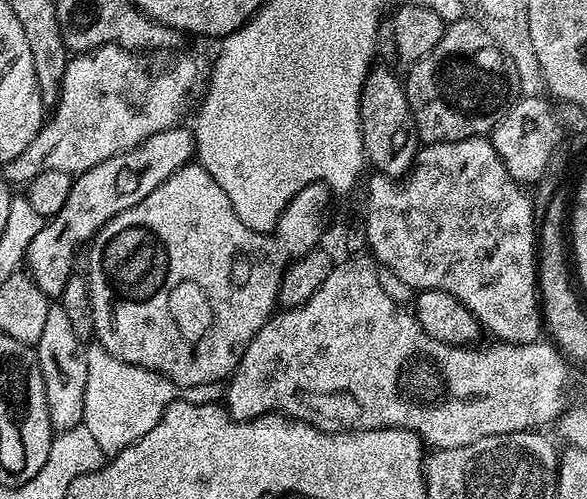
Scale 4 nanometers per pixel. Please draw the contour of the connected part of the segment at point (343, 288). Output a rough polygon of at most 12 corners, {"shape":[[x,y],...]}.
{"shape":[[370,253],[272,314],[225,409],[436,450],[558,419],[550,341],[441,344]]}

